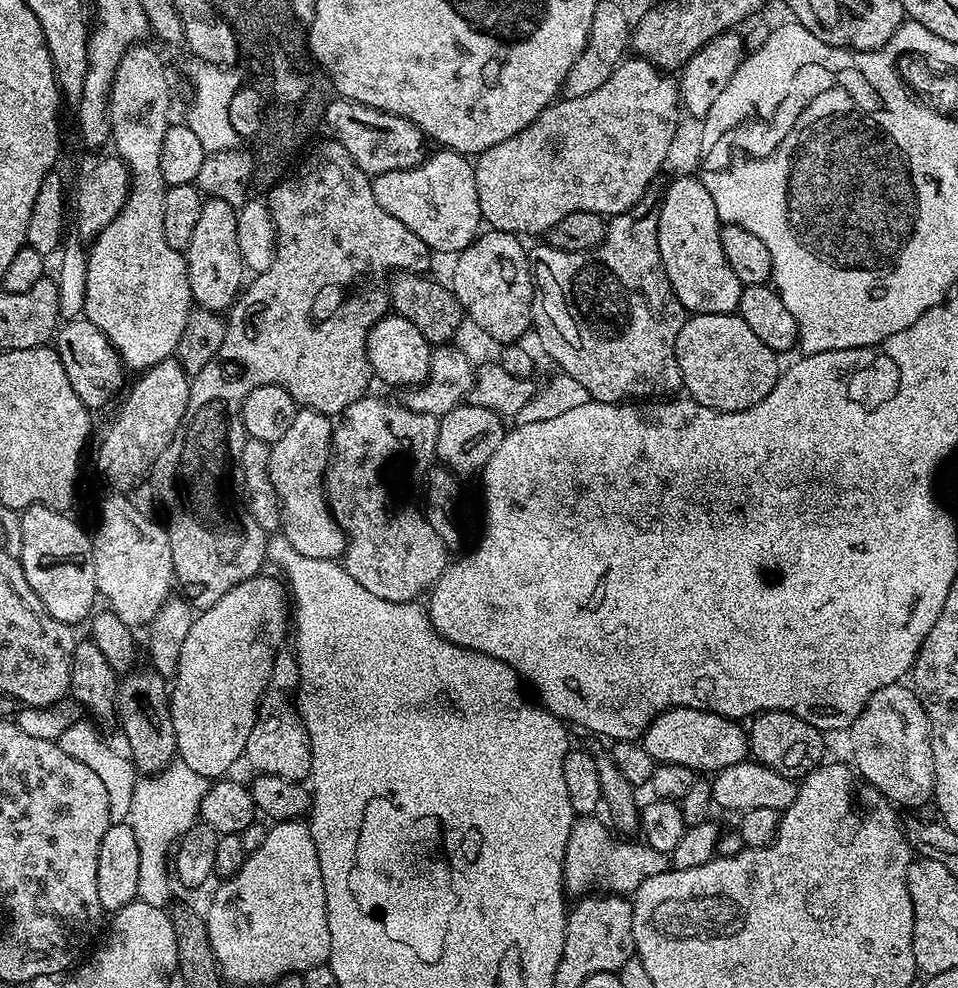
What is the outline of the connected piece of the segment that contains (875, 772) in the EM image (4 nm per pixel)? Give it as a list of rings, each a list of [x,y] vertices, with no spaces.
[[[903,683],[882,686],[875,692],[862,714],[852,724],[852,760],[860,772],[877,788],[879,795],[893,805],[920,808],[933,799],[936,791],[932,730],[922,702]]]

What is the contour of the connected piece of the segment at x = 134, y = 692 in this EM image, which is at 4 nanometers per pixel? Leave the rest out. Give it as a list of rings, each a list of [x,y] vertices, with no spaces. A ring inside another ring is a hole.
[[[137,666],[130,672],[123,673],[119,677],[114,697],[114,716],[120,719],[120,728],[124,731],[124,740],[128,743],[127,755],[137,769],[144,774],[155,774],[167,768],[177,759],[176,739],[174,738],[174,722],[170,714],[170,688],[165,677],[160,676],[151,666]]]

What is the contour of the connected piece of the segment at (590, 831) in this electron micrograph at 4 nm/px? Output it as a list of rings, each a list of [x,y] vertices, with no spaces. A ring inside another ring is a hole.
[[[595,815],[581,816],[572,825],[564,851],[565,893],[572,895],[573,892],[576,898],[591,893],[593,889],[604,894],[635,893],[638,885],[650,875],[653,853],[643,842],[619,844],[613,829],[603,819],[596,819]]]

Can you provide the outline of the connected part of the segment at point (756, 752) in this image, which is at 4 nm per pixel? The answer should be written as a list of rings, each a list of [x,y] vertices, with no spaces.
[[[770,710],[759,712],[757,716],[751,717],[749,724],[752,725],[747,725],[746,733],[751,759],[782,774],[786,779],[799,782],[825,763],[825,733],[821,729],[810,726],[810,722],[789,712]]]

